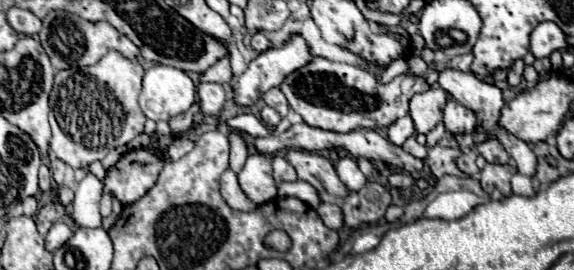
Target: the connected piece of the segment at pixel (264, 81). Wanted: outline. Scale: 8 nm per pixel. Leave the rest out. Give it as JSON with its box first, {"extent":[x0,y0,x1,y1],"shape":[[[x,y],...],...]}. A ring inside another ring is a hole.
{"extent":[230,34,312,108],"shape":[[[298,34],[292,36],[282,48],[266,50],[266,52],[258,54],[258,58],[248,64],[246,72],[240,74],[240,76],[236,78],[236,82],[232,84],[232,88],[230,88],[230,90],[232,90],[232,100],[234,100],[238,106],[246,106],[246,108],[254,106],[254,102],[258,102],[264,92],[268,92],[268,90],[274,88],[274,86],[280,86],[288,74],[292,74],[294,70],[302,68],[302,66],[308,64],[310,60],[312,60],[312,54],[310,54],[310,50],[308,50],[308,44],[302,40],[302,36],[298,36]]]}

